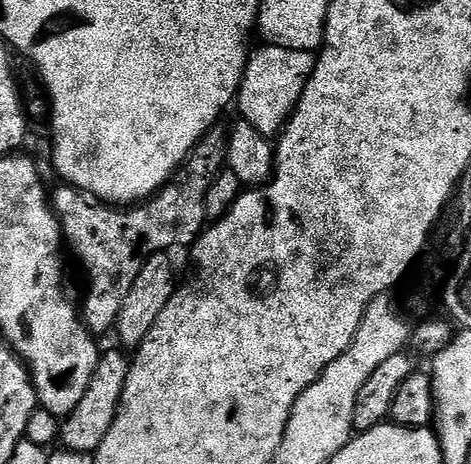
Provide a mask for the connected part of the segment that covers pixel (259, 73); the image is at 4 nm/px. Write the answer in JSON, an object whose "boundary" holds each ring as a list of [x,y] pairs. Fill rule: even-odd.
{"boundary":[[[275,44],[261,47],[255,47],[246,61],[242,84],[238,87],[236,108],[242,111],[241,119],[256,126],[262,136],[274,138],[285,128],[294,107],[300,102],[304,86],[308,86],[310,76],[314,73],[316,56],[304,50],[284,50],[284,46]]]}

